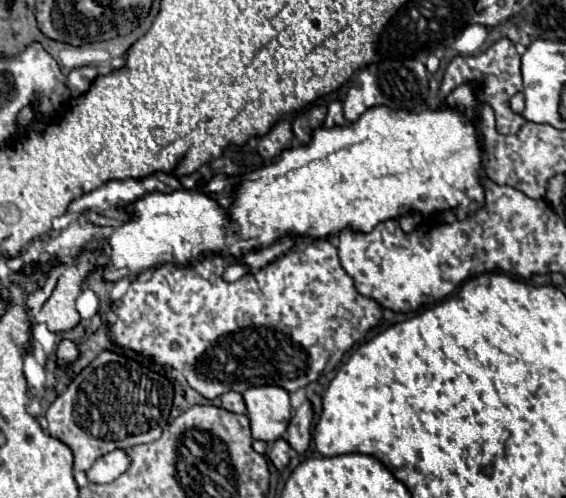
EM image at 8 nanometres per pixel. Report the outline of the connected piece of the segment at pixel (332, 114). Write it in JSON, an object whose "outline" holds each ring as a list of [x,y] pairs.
{"outline":[[[339,100],[331,102],[329,112],[327,112],[327,118],[325,118],[325,126],[327,126],[327,128],[331,128],[331,126],[335,126],[335,124],[347,124],[347,120],[345,120],[345,116],[343,116],[343,106],[341,106]]]}

